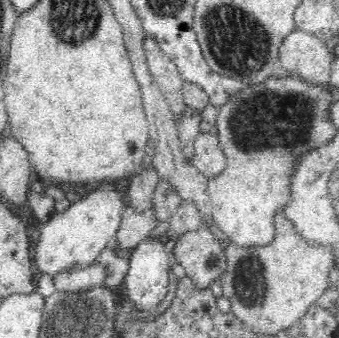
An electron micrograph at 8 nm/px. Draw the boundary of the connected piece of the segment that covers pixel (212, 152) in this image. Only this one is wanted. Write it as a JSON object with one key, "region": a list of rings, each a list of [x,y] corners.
{"region":[[[199,132],[191,150],[192,163],[209,178],[220,173],[226,166],[224,152],[218,143],[218,136]]]}

